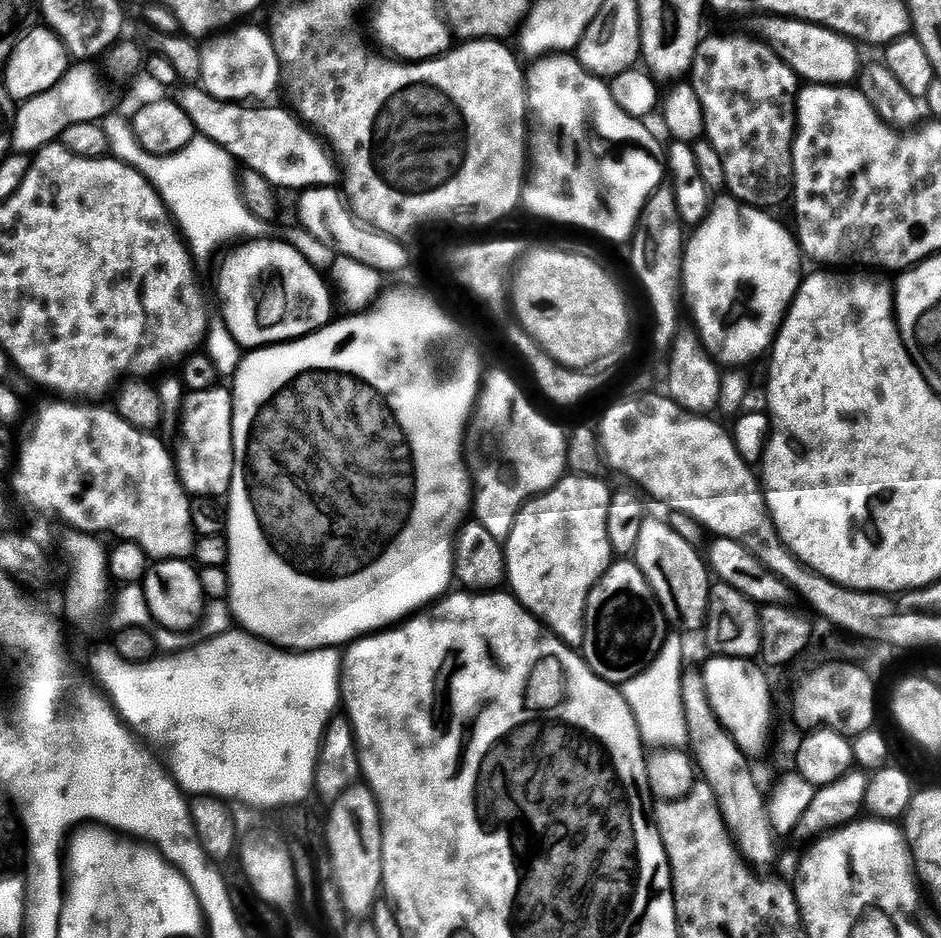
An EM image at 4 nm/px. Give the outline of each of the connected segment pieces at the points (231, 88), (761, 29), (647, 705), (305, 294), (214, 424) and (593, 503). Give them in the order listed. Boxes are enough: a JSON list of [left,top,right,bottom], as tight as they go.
[[201,25,282,103],[751,14,862,86],[622,634,689,750],[220,238,334,350],[174,386,234,497],[506,475,614,648]]

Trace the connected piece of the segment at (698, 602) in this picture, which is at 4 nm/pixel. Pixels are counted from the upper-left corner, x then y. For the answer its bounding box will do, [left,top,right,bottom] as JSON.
[634,519,712,632]

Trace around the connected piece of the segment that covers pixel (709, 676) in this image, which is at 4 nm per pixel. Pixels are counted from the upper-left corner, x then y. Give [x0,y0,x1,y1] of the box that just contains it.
[702,655,772,758]

